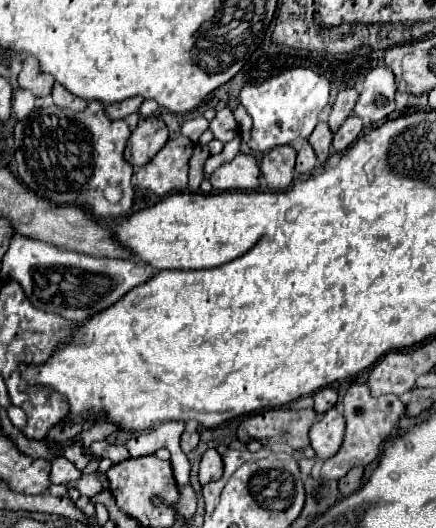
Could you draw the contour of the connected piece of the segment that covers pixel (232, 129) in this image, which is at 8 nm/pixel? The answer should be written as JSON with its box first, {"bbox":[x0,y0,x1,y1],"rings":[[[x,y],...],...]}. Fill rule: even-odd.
{"bbox":[210,107,238,143],"rings":[[[226,107],[216,113],[216,117],[210,121],[210,131],[214,133],[214,139],[228,143],[234,137],[238,137],[238,123],[232,117],[232,111]]]}

